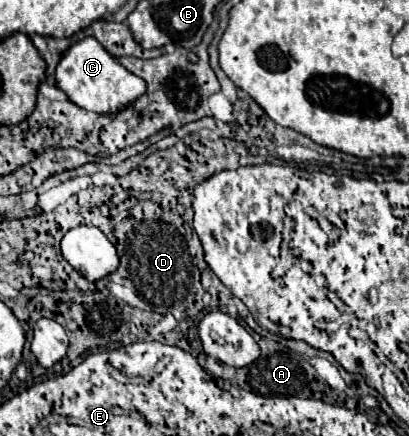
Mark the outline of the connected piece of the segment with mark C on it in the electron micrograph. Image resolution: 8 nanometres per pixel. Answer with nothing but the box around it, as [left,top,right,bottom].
[57,38,147,114]

